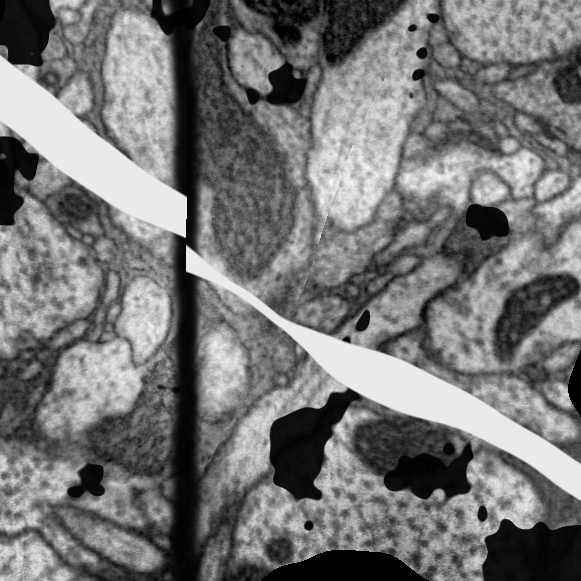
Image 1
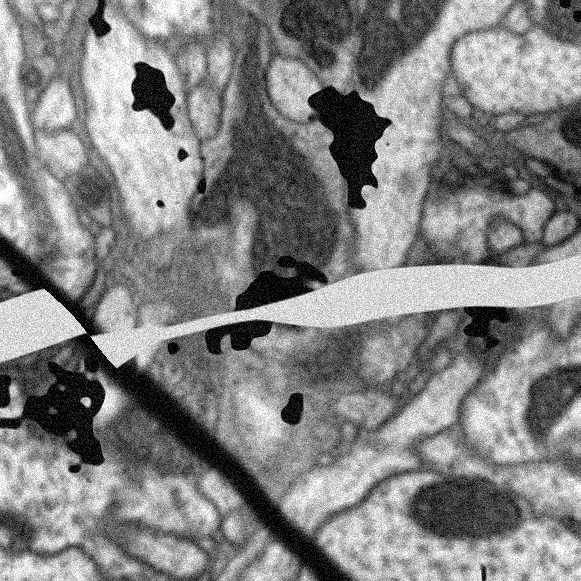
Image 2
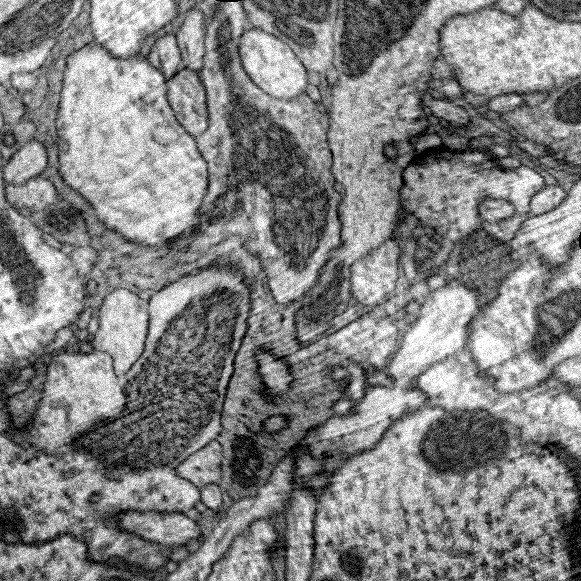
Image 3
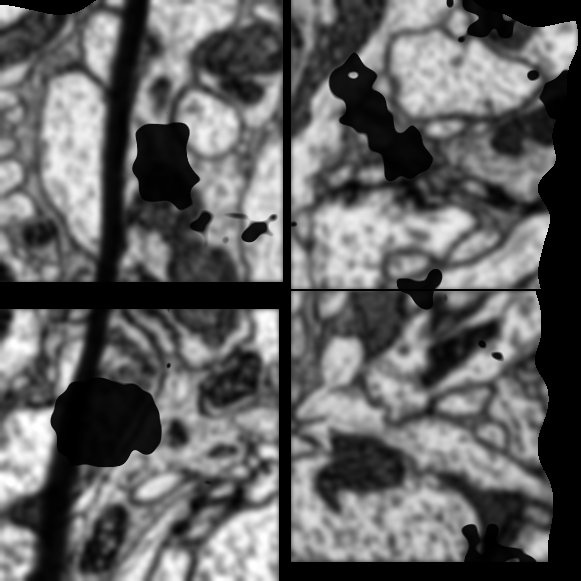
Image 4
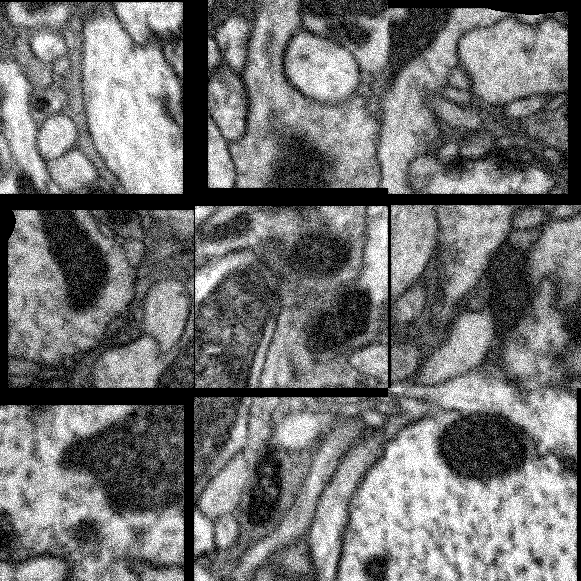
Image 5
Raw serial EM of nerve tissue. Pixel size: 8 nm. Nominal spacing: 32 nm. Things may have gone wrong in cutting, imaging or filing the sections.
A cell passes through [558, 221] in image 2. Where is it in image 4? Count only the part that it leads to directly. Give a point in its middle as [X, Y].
[484, 240]

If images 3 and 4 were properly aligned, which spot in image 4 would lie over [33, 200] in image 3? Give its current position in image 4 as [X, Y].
[10, 213]

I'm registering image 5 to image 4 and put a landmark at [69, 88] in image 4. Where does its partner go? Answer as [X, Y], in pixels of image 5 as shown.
[104, 38]

